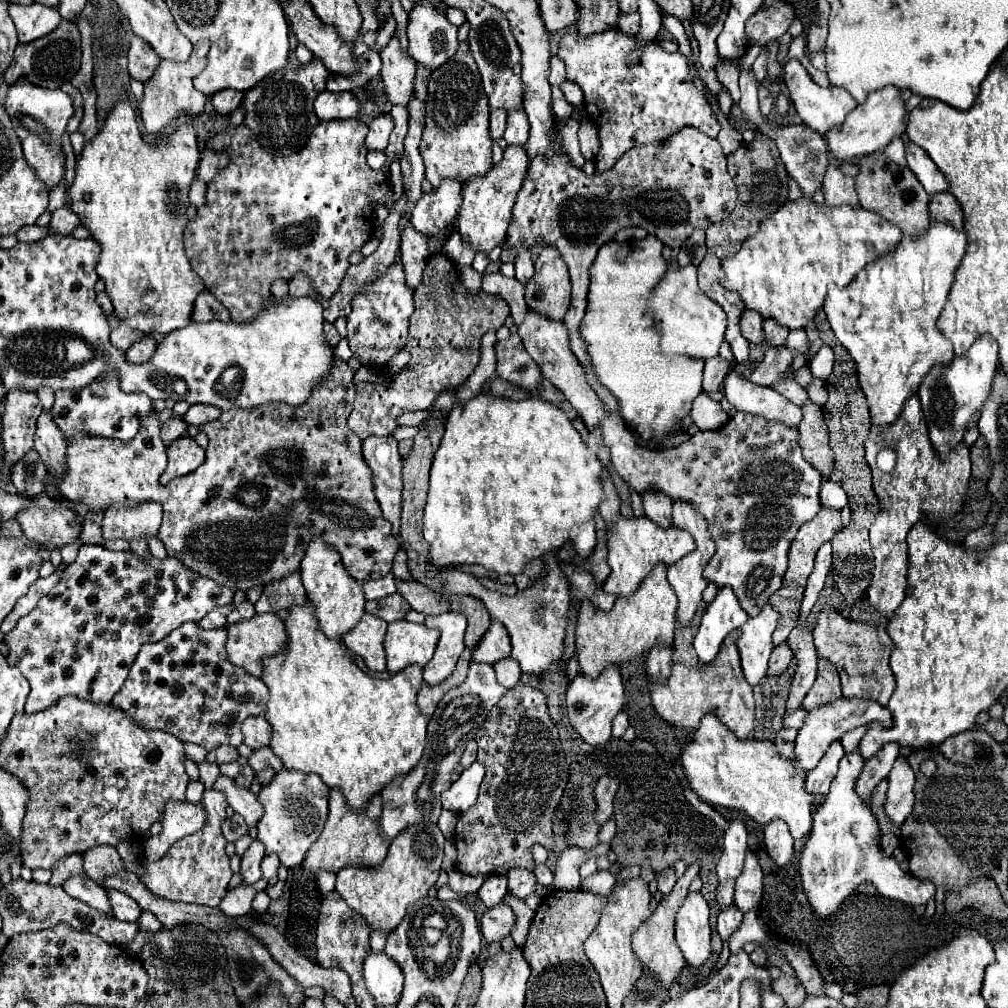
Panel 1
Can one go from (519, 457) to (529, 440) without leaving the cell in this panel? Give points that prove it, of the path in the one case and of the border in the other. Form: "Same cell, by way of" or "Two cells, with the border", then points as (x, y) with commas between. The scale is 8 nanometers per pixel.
Same cell, by way of (530, 451)

